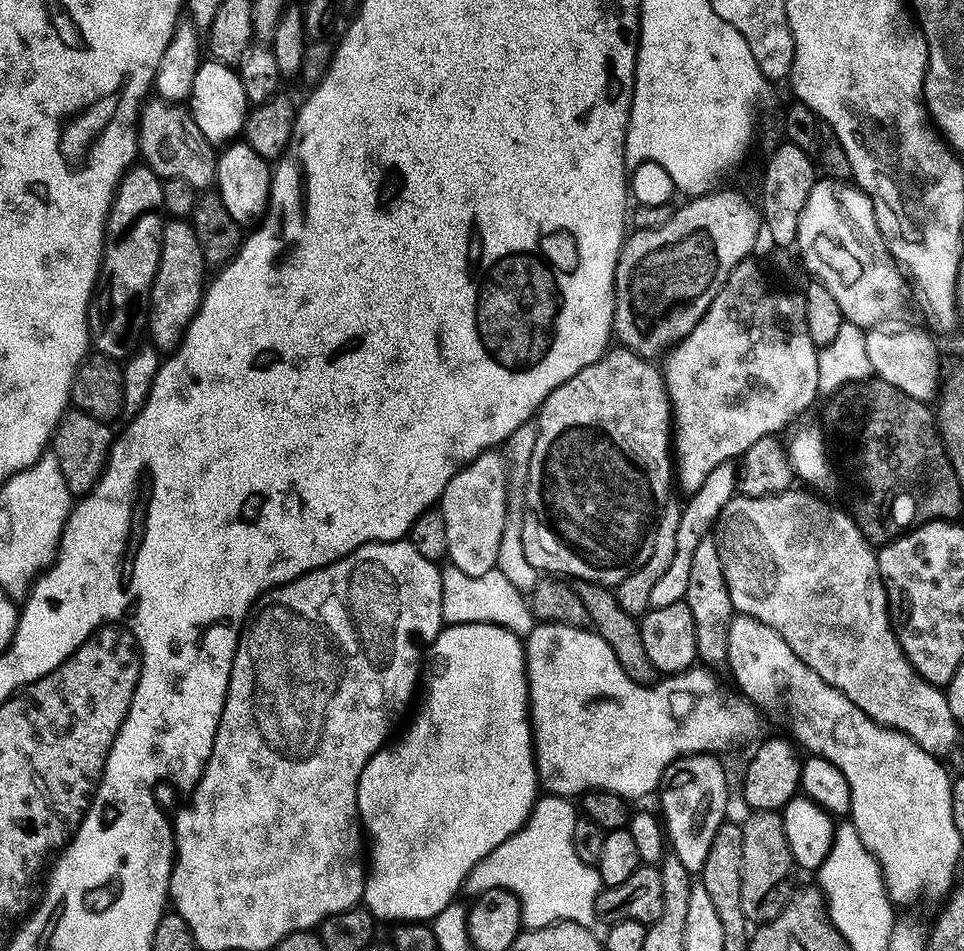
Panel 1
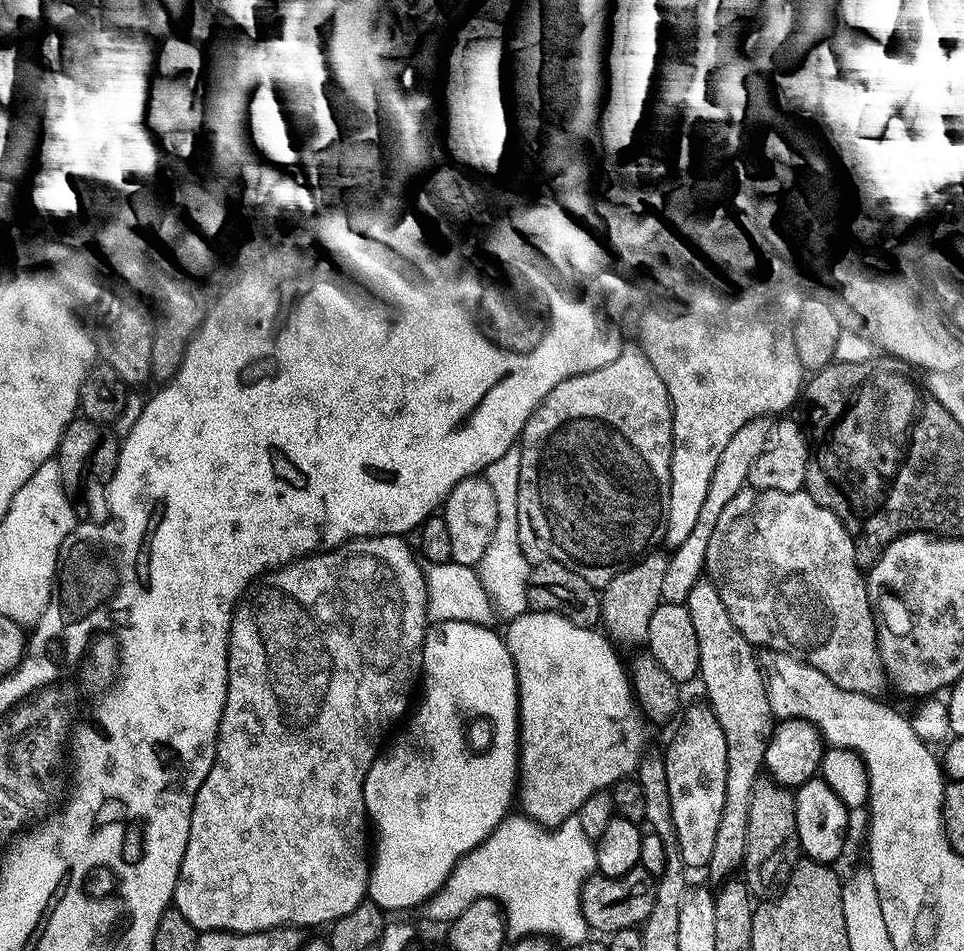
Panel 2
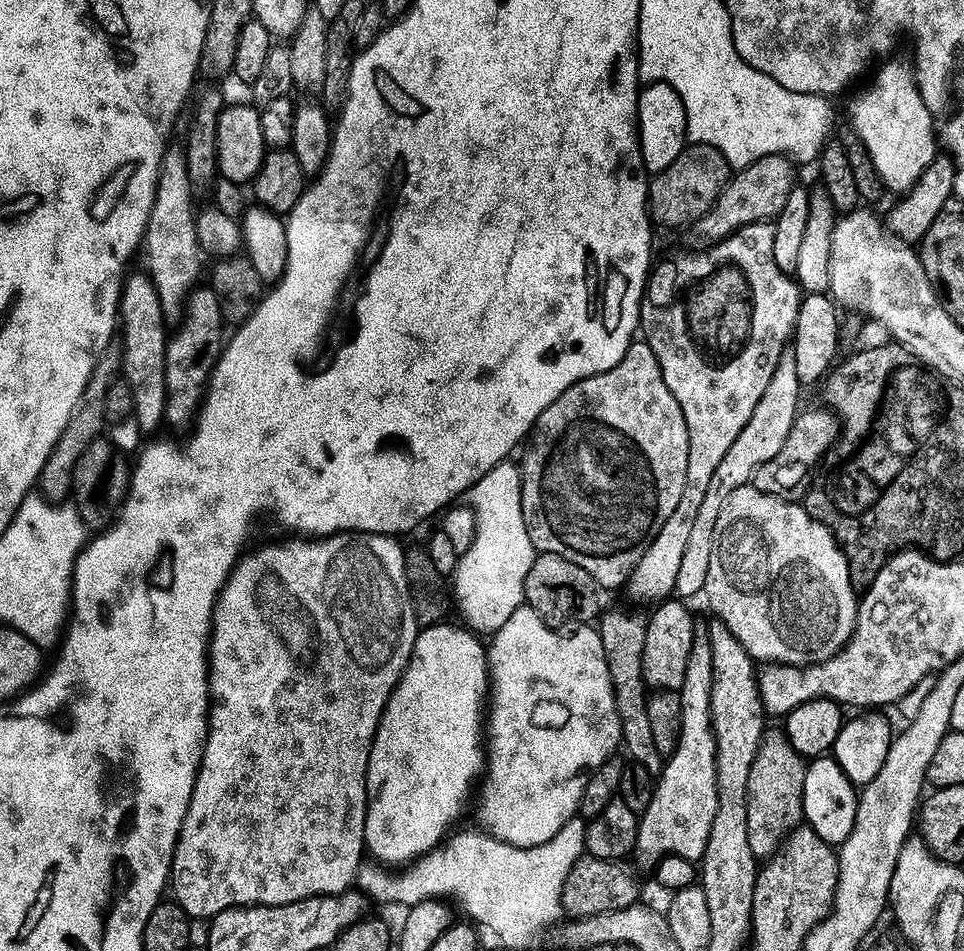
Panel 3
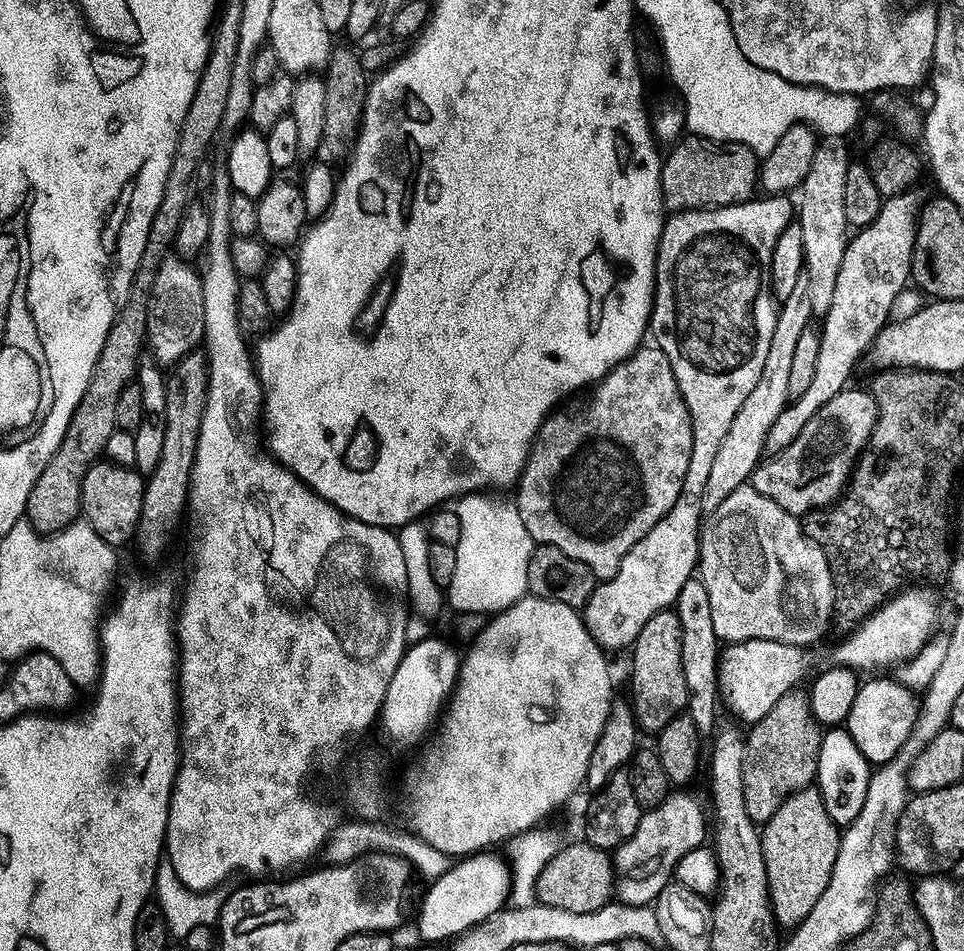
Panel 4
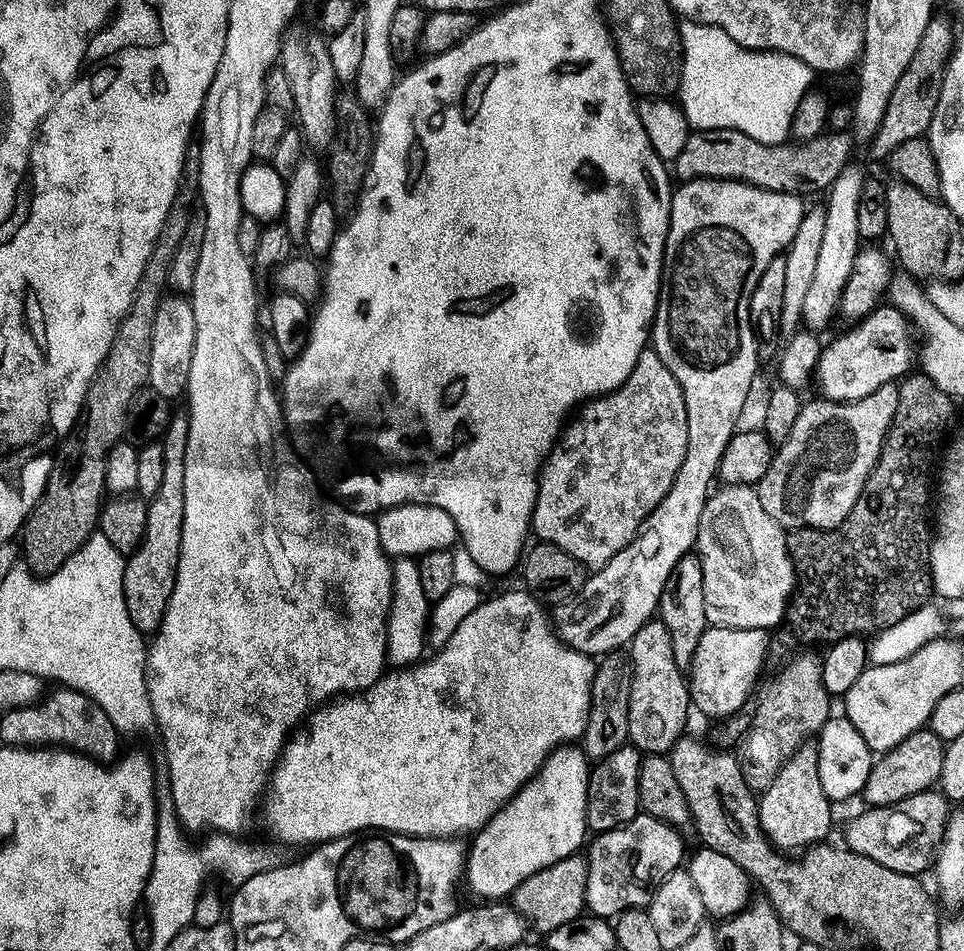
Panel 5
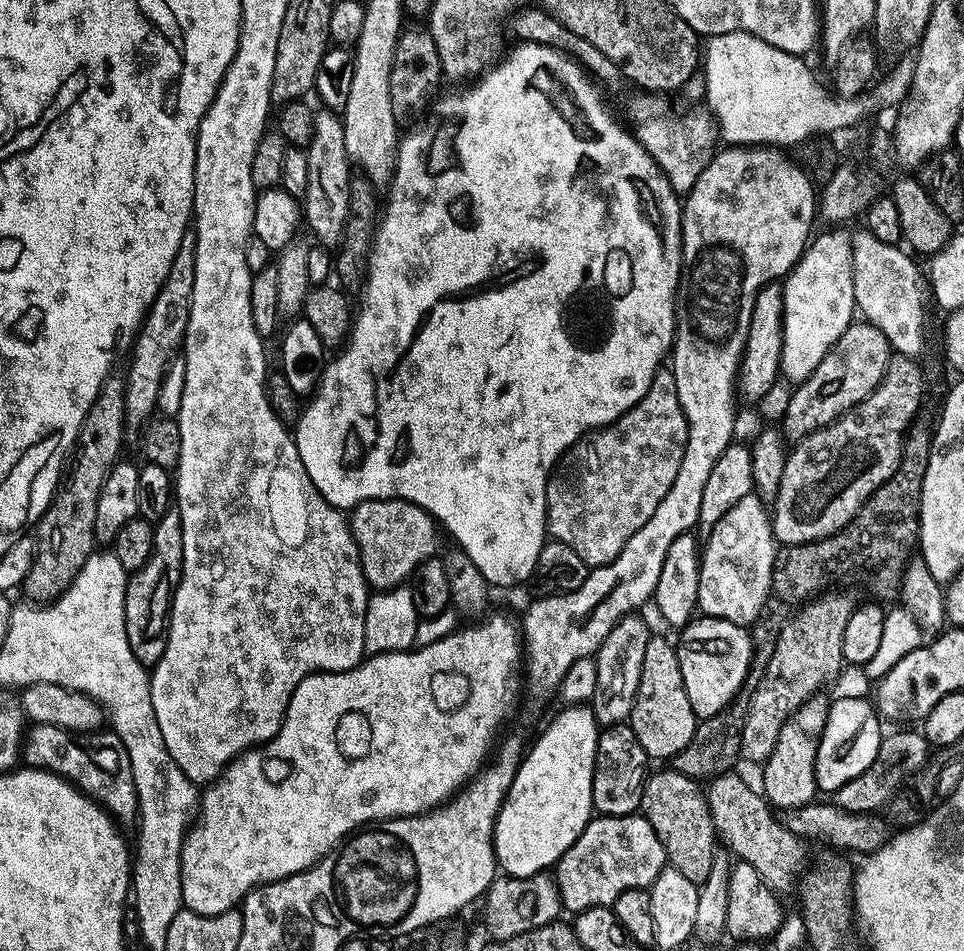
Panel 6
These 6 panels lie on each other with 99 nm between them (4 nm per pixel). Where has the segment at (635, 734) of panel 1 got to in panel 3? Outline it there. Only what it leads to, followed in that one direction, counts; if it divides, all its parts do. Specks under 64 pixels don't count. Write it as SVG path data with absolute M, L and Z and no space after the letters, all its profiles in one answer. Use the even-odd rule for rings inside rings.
M521 606L518 610L514 610L514 614L510 614L510 618L506 618L504 625L491 637L492 645L489 643L486 648L488 679L490 681L490 707L486 712L486 771L483 773L482 783L478 788L480 805L476 808L476 816L480 819L481 825L479 824L479 827L485 833L504 843L510 843L514 847L538 847L542 843L550 842L562 830L562 826L566 826L579 813L580 799L583 796L588 776L596 768L602 766L609 756L617 755L622 744L616 699L612 693L610 670L606 666L599 631L592 626L580 626L575 629L577 632L573 636L563 636L562 633L555 632L552 628L555 627L551 623L545 622L533 608Z

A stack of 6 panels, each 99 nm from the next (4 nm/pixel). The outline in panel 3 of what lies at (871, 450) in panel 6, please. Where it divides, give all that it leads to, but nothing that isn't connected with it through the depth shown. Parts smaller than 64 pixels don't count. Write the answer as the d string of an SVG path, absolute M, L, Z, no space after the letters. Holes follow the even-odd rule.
M824 406L819 407L812 408L809 412L801 411L790 434L786 434L786 442L782 442L782 450L778 450L778 454L774 454L770 462L758 466L754 477L758 490L781 496L784 500L799 501L803 497L810 483L810 473L823 461L825 452L832 447L842 427L835 411Z

